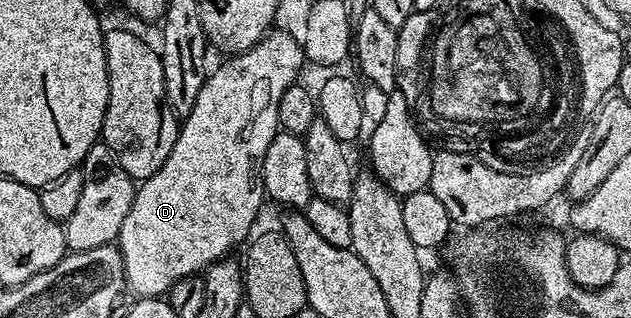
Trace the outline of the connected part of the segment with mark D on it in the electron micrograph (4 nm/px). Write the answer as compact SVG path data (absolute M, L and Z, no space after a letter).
M273 30L266 34L251 50L238 52L222 60L225 61L214 72L212 69L206 75L205 84L199 90L199 98L195 98L195 106L191 106L191 114L180 121L175 146L171 150L171 154L167 154L167 162L163 162L163 166L159 166L159 170L155 170L155 174L151 174L151 178L140 181L139 187L133 193L131 210L127 210L127 218L123 218L123 226L121 227L121 233L117 235L116 243L120 247L121 257L123 258L125 283L128 291L130 293L134 292L132 294L134 297L164 297L169 288L175 286L175 282L179 282L184 276L196 276L204 273L205 269L211 267L212 264L216 264L218 260L226 259L232 253L229 251L236 244L242 243L241 245L244 245L250 239L251 233L254 231L253 223L256 222L257 215L261 212L261 203L266 203L265 188L261 185L263 154L267 154L267 146L271 146L271 138L275 138L275 134L279 130L277 123L279 98L283 98L283 90L287 90L293 84L298 83L300 76L297 75L300 74L301 67L306 67L305 49L302 41L295 39L291 34Z

